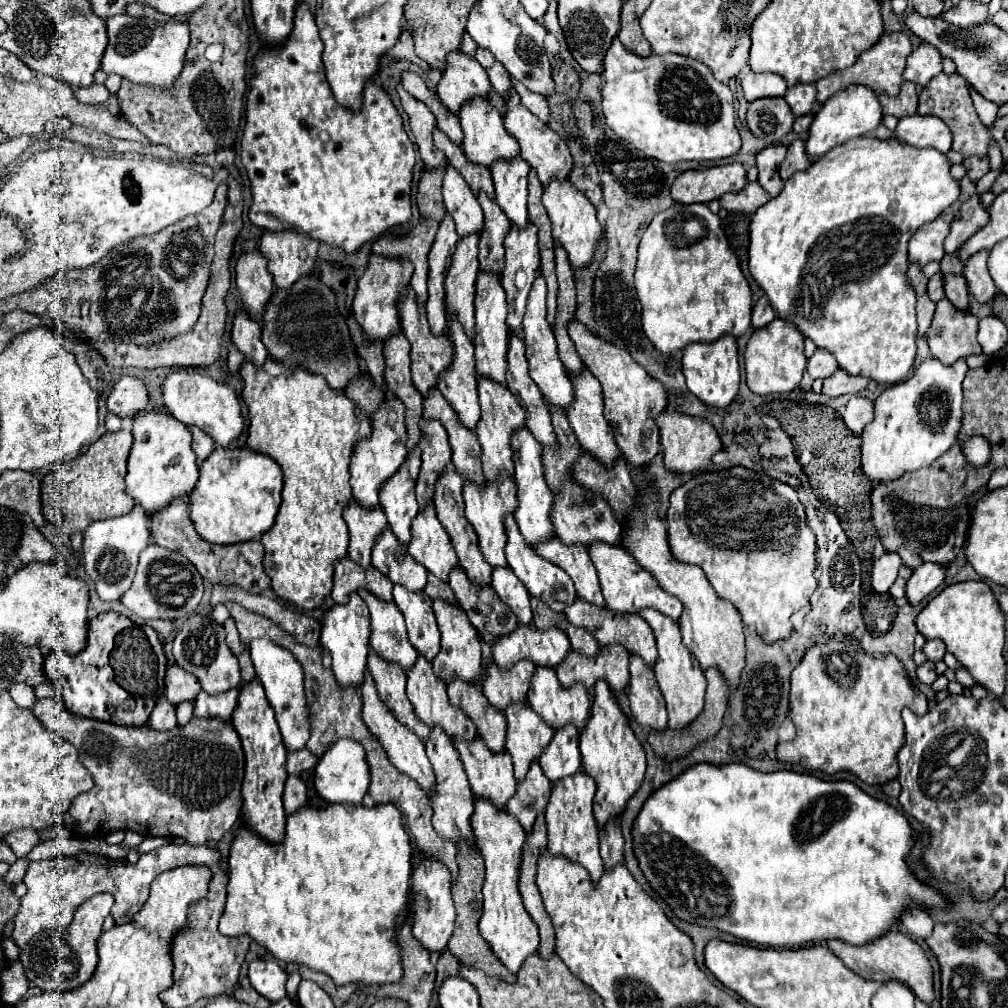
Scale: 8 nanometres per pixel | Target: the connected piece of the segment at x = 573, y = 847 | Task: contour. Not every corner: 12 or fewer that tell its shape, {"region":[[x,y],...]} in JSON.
{"region":[[594,780],[552,784],[548,850],[600,880]]}

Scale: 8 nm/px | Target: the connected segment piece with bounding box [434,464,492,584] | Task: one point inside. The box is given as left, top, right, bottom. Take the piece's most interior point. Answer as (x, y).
(448, 498)

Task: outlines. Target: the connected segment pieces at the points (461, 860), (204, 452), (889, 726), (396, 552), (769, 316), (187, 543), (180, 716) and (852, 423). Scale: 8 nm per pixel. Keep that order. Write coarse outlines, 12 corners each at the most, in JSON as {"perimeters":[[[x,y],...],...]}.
{"perimeters":[[[460,840],[458,916],[448,950],[464,964],[512,982],[516,976],[480,936],[484,862]],[[192,430],[198,462],[204,462],[216,442],[204,430]],[[814,644],[790,676],[778,760],[866,784],[898,776],[896,656]],[[390,528],[372,546],[372,564],[394,584],[424,588],[416,564]],[[768,298],[752,308],[752,328],[762,328],[776,318]],[[182,496],[150,516],[156,544],[186,556],[202,578],[264,592],[260,540],[210,544]],[[192,702],[176,706],[178,726],[188,724],[192,718]],[[852,396],[844,408],[846,428],[860,436],[874,420],[874,404]]]}

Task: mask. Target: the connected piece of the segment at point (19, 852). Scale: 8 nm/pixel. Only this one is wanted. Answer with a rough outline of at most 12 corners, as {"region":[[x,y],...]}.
{"region":[[30,828],[12,830],[4,842],[18,858],[24,858],[36,844],[38,832]]}

